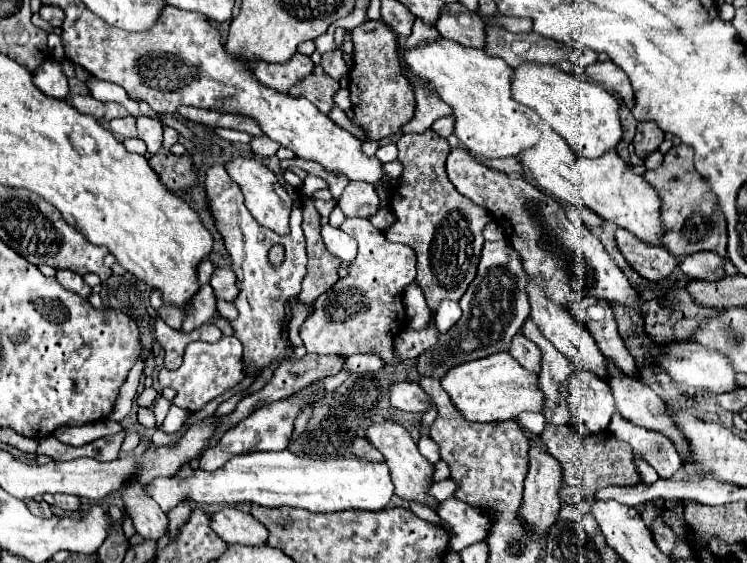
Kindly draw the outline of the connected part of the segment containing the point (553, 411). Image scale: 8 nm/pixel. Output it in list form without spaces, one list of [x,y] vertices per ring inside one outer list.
[[[527,319],[523,323],[521,333],[531,339],[535,345],[539,345],[541,353],[543,353],[543,369],[539,373],[539,387],[545,393],[545,409],[543,415],[547,419],[547,423],[553,425],[567,425],[571,421],[569,409],[567,409],[567,379],[571,375],[571,367],[567,357],[563,357],[563,353],[559,353],[545,337],[543,333],[539,333],[539,327]]]

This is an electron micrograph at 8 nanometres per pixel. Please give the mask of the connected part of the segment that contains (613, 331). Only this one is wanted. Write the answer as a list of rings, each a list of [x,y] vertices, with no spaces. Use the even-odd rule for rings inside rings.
[[[589,297],[589,299],[583,299],[577,305],[573,305],[569,311],[593,335],[595,343],[599,345],[599,351],[605,357],[609,357],[625,373],[637,373],[635,371],[635,361],[633,361],[631,353],[627,351],[627,347],[625,347],[625,343],[623,343],[623,339],[621,339],[621,335],[617,331],[613,309],[611,309],[609,301],[603,301],[603,299],[597,299],[597,297]],[[593,305],[603,307],[599,319],[591,319],[589,317],[587,309],[593,307]]]

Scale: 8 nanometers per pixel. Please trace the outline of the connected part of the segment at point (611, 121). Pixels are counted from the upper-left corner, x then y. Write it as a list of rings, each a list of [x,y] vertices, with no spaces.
[[[525,61],[515,69],[511,87],[513,97],[527,105],[527,109],[533,109],[539,115],[539,121],[543,121],[541,137],[547,131],[557,131],[579,157],[601,157],[613,149],[623,135],[615,97],[609,95],[601,85],[579,81],[575,75],[565,73],[557,65],[539,65]]]

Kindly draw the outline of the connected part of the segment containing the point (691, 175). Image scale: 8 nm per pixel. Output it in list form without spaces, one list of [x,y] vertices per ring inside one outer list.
[[[687,145],[671,147],[665,153],[663,163],[653,171],[645,171],[643,177],[649,185],[653,185],[653,189],[659,193],[659,199],[663,201],[661,205],[663,241],[661,243],[667,251],[671,251],[679,261],[697,251],[713,251],[725,257],[727,253],[725,219],[715,203],[713,193],[709,191],[709,185],[693,167],[691,147]]]

